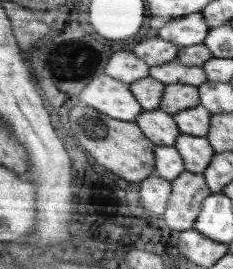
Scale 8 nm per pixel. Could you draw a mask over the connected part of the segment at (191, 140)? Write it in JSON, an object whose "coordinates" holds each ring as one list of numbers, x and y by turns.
{"coordinates":[[180,134,174,146,182,157,184,168,191,173,202,174,216,155,206,136]]}

